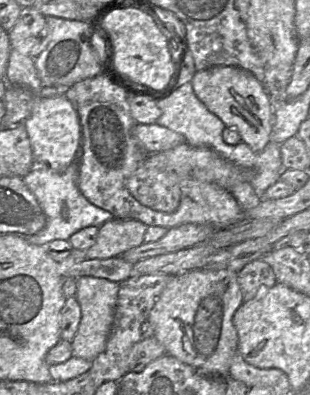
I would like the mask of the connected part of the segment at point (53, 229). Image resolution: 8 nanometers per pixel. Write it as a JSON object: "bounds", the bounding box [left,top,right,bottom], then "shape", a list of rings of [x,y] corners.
{"bounds":[23,160,114,246],"shape":[[[74,160],[63,172],[51,171],[35,166],[23,177],[25,185],[36,197],[47,219],[45,227],[38,233],[24,236],[28,242],[45,246],[52,240],[68,240],[71,235],[83,228],[89,226],[100,227],[107,221],[114,219],[110,212],[95,206],[83,196],[77,186],[77,180],[78,160]]]}

